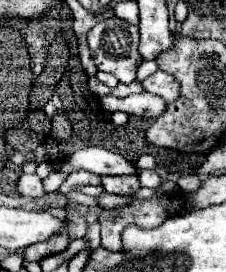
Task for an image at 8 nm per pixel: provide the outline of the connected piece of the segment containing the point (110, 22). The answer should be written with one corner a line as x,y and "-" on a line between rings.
114,16
99,22
89,30
89,48
97,70
111,72
123,84
135,80
137,66
141,64
137,44
139,28

